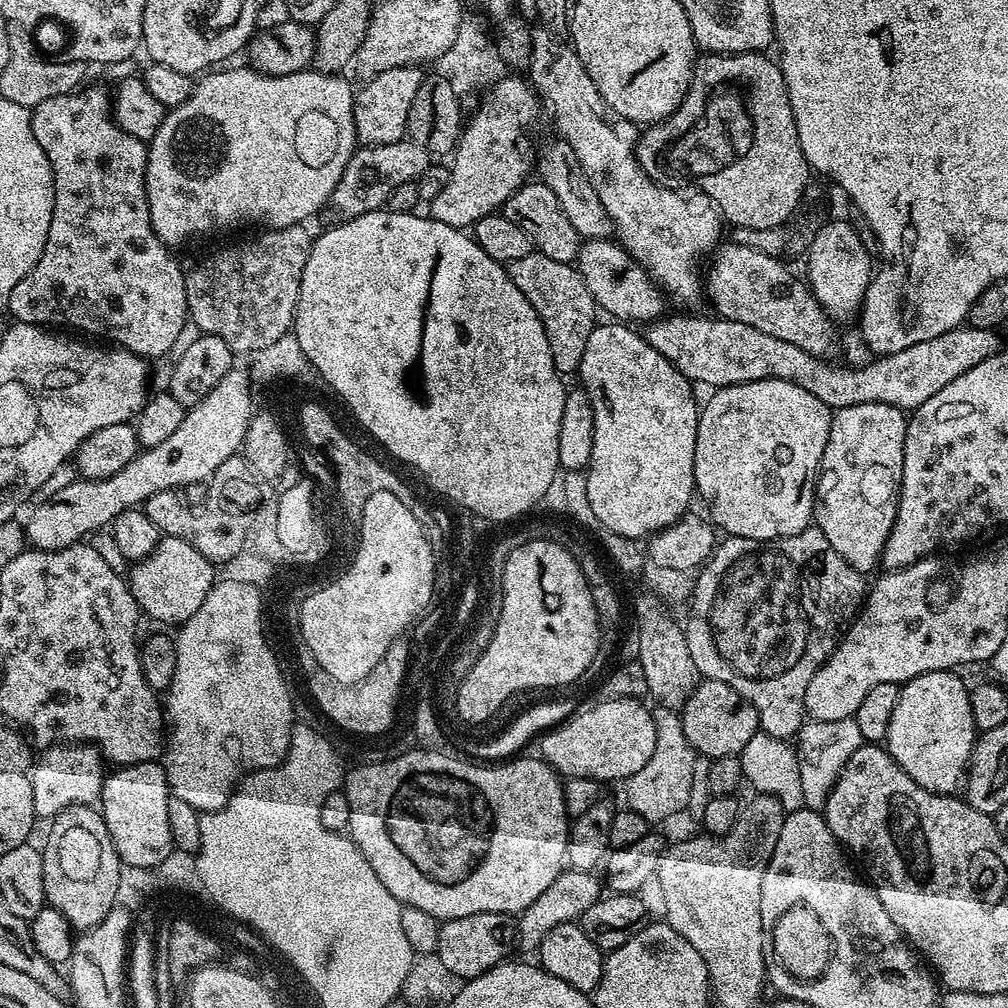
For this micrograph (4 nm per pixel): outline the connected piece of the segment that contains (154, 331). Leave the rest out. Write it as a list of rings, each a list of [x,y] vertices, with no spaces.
[[[89,86],[81,87],[74,92],[67,92],[58,98],[46,98],[46,102],[42,102],[37,108],[31,109],[32,113],[32,129],[34,130],[34,138],[38,138],[38,146],[42,146],[42,150],[46,154],[46,158],[52,167],[52,189],[54,190],[54,210],[52,211],[52,221],[50,222],[50,230],[46,238],[46,246],[42,250],[42,258],[38,258],[38,262],[34,266],[34,270],[30,270],[30,274],[26,278],[22,278],[22,282],[18,282],[18,286],[14,286],[14,290],[10,293],[10,302],[8,303],[7,311],[13,312],[15,319],[21,324],[38,324],[41,326],[56,326],[52,324],[69,324],[72,328],[81,328],[84,332],[93,332],[96,336],[105,336],[106,339],[112,340],[113,345],[119,346],[125,352],[132,352],[136,356],[151,358],[151,356],[164,356],[176,343],[181,343],[180,335],[184,332],[184,323],[189,323],[188,303],[186,302],[186,286],[184,278],[186,275],[185,269],[180,269],[180,264],[171,256],[169,245],[164,244],[158,238],[158,234],[154,230],[154,226],[150,220],[150,206],[148,205],[148,195],[146,194],[146,166],[148,165],[148,146],[145,141],[134,138],[134,134],[126,134],[126,130],[122,130],[116,125],[112,119],[112,96],[104,88],[88,88]]]

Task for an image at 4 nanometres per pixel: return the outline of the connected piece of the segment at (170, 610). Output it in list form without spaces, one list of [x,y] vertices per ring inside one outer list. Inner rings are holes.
[[[180,536],[161,537],[151,555],[137,561],[131,568],[128,572],[129,588],[137,607],[147,617],[173,626],[190,619],[216,583],[216,568],[212,561]]]

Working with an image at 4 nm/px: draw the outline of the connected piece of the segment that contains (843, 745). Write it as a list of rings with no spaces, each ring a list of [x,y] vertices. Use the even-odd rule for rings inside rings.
[[[852,718],[834,722],[809,719],[802,725],[794,737],[794,745],[796,744],[794,771],[800,775],[802,782],[804,807],[823,809],[836,784],[836,779],[842,774],[846,762],[850,762],[850,754],[854,754],[854,750],[858,750],[863,743],[865,741],[862,738],[862,730],[858,730],[856,721]]]

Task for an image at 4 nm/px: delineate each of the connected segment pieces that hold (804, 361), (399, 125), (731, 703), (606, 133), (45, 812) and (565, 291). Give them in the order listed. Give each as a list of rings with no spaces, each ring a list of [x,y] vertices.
[[[668,314],[658,320],[649,320],[642,328],[644,341],[654,346],[654,350],[658,350],[658,354],[662,354],[662,358],[670,361],[687,380],[692,381],[693,385],[709,384],[709,389],[715,390],[755,380],[785,380],[794,382],[794,386],[802,386],[802,390],[814,394],[818,402],[833,410],[846,406],[862,406],[866,402],[878,402],[901,410],[914,410],[922,406],[926,398],[934,398],[938,390],[950,386],[954,378],[966,374],[966,370],[970,370],[973,366],[978,366],[978,362],[986,362],[986,358],[996,355],[1002,348],[993,329],[961,326],[946,334],[938,334],[938,338],[926,338],[926,342],[906,346],[906,350],[898,350],[889,356],[876,356],[861,368],[843,368],[840,364],[832,364],[836,362],[829,362],[814,354],[806,354],[806,350],[794,346],[794,342],[782,342],[782,338],[762,334],[762,330],[754,330],[754,326],[708,316]]]
[[[404,64],[400,68],[386,70],[359,85],[361,88],[355,93],[352,113],[356,138],[361,145],[393,144],[405,139],[410,102],[414,102],[414,94],[418,94],[421,79],[422,72],[419,67]]]
[[[701,679],[680,712],[682,730],[701,757],[717,760],[723,756],[739,756],[741,750],[754,738],[760,723],[754,706],[742,699],[726,682]]]
[[[543,26],[537,27],[537,31],[533,31],[532,35],[532,49],[530,50],[530,58],[528,59],[528,67],[526,69],[527,79],[530,81],[533,88],[536,89],[536,95],[540,97],[543,107],[552,115],[552,120],[556,123],[556,128],[559,139],[565,140],[570,146],[570,150],[574,150],[574,158],[578,158],[578,166],[584,172],[584,177],[590,182],[590,186],[594,186],[594,194],[598,194],[598,202],[602,202],[602,206],[606,214],[612,219],[612,227],[615,235],[618,237],[618,242],[624,249],[631,254],[633,259],[637,261],[652,277],[654,283],[659,286],[660,291],[665,293],[669,301],[672,300],[676,304],[696,304],[702,300],[702,268],[696,265],[696,259],[699,256],[707,257],[721,243],[720,231],[726,228],[725,221],[722,219],[719,211],[711,203],[704,202],[704,205],[699,208],[696,204],[691,204],[688,200],[683,200],[676,192],[671,192],[668,188],[663,188],[660,184],[655,184],[646,173],[643,172],[641,161],[636,159],[636,146],[638,143],[638,128],[632,121],[622,118],[616,112],[610,110],[610,106],[606,106],[606,102],[602,98],[602,94],[598,94],[598,86],[594,86],[594,78],[590,78],[590,74],[586,74],[586,66],[582,66],[582,62],[578,58],[576,49],[572,47],[571,43],[564,42],[560,44],[560,40],[555,31],[549,30]]]
[[[64,742],[43,749],[44,756],[35,761],[30,772],[34,790],[34,810],[37,817],[55,818],[75,804],[95,805],[100,798],[104,785],[106,764],[100,755],[100,749],[88,742]]]
[[[535,250],[526,254],[526,258],[518,258],[518,262],[510,262],[506,267],[508,277],[514,286],[518,286],[518,290],[522,290],[522,294],[526,294],[542,322],[544,333],[552,347],[557,372],[579,373],[582,350],[586,350],[586,342],[598,323],[596,299],[590,290],[586,290],[586,282],[582,282],[580,273],[572,264],[554,262],[554,258],[546,258]]]

